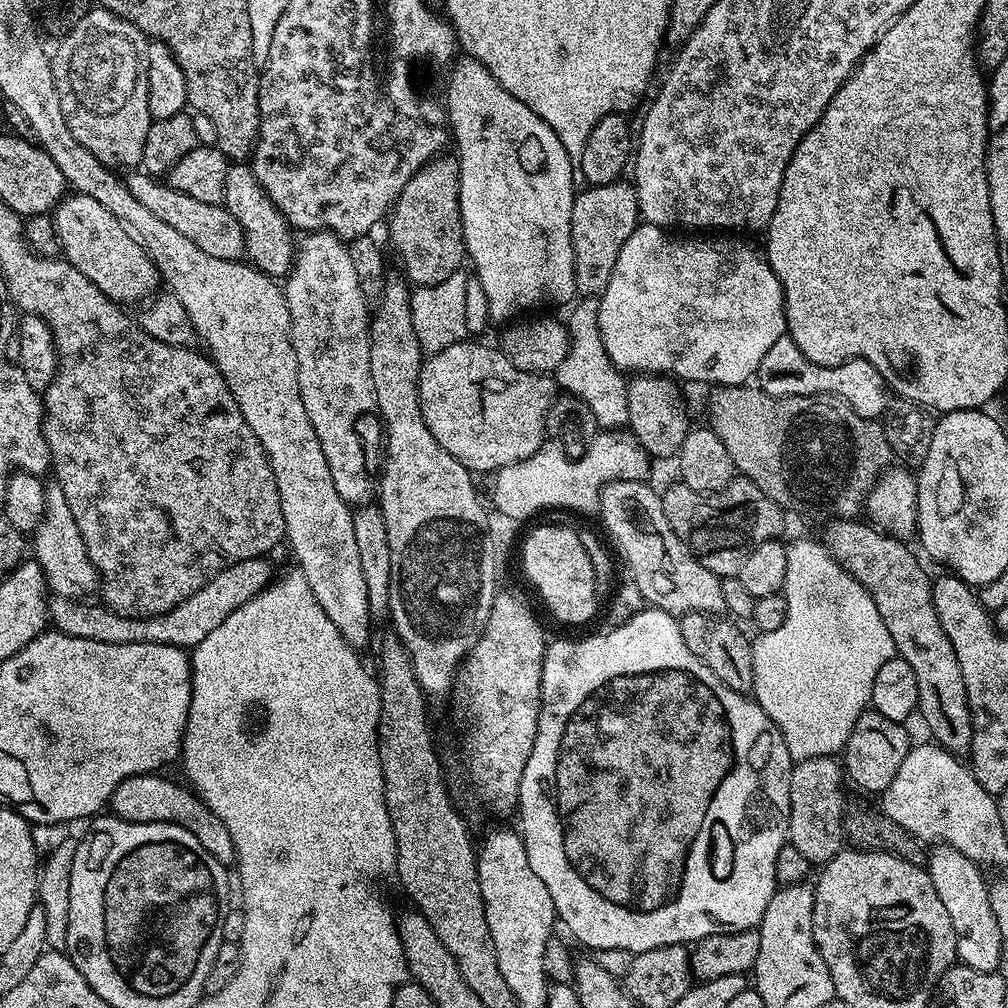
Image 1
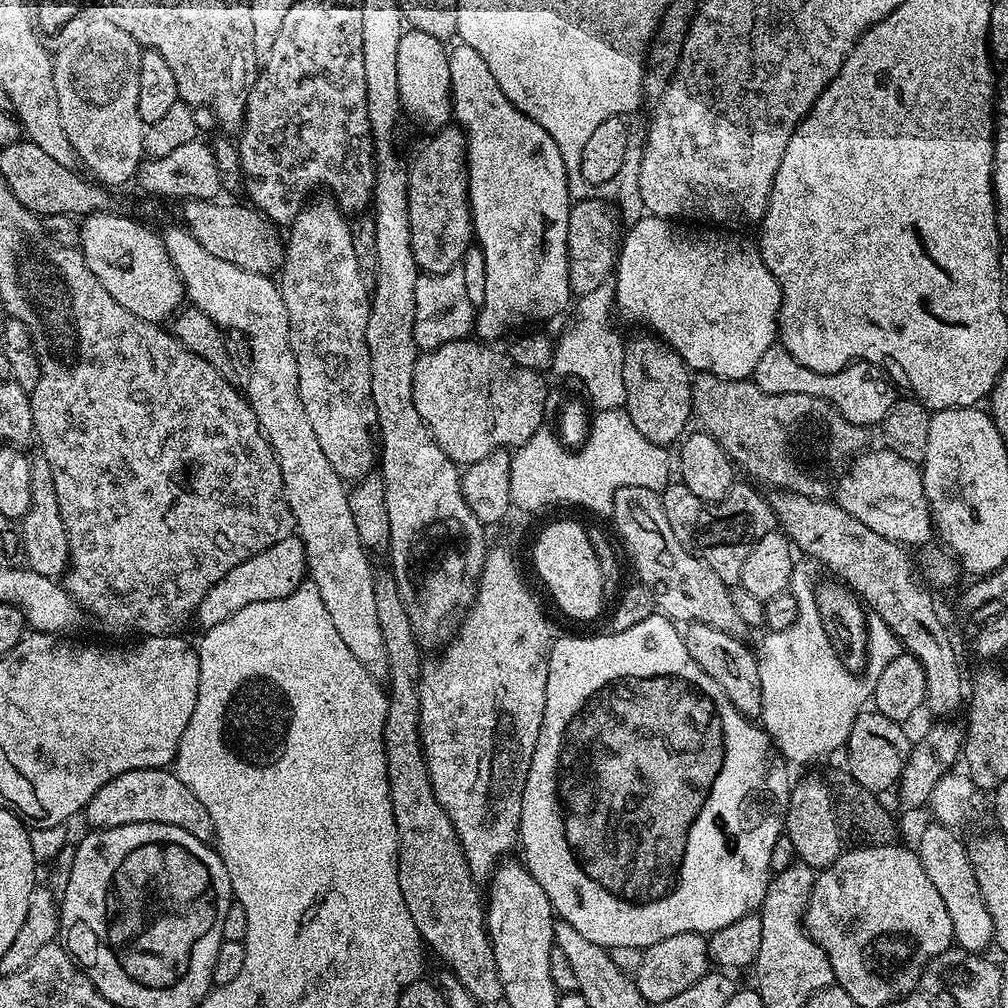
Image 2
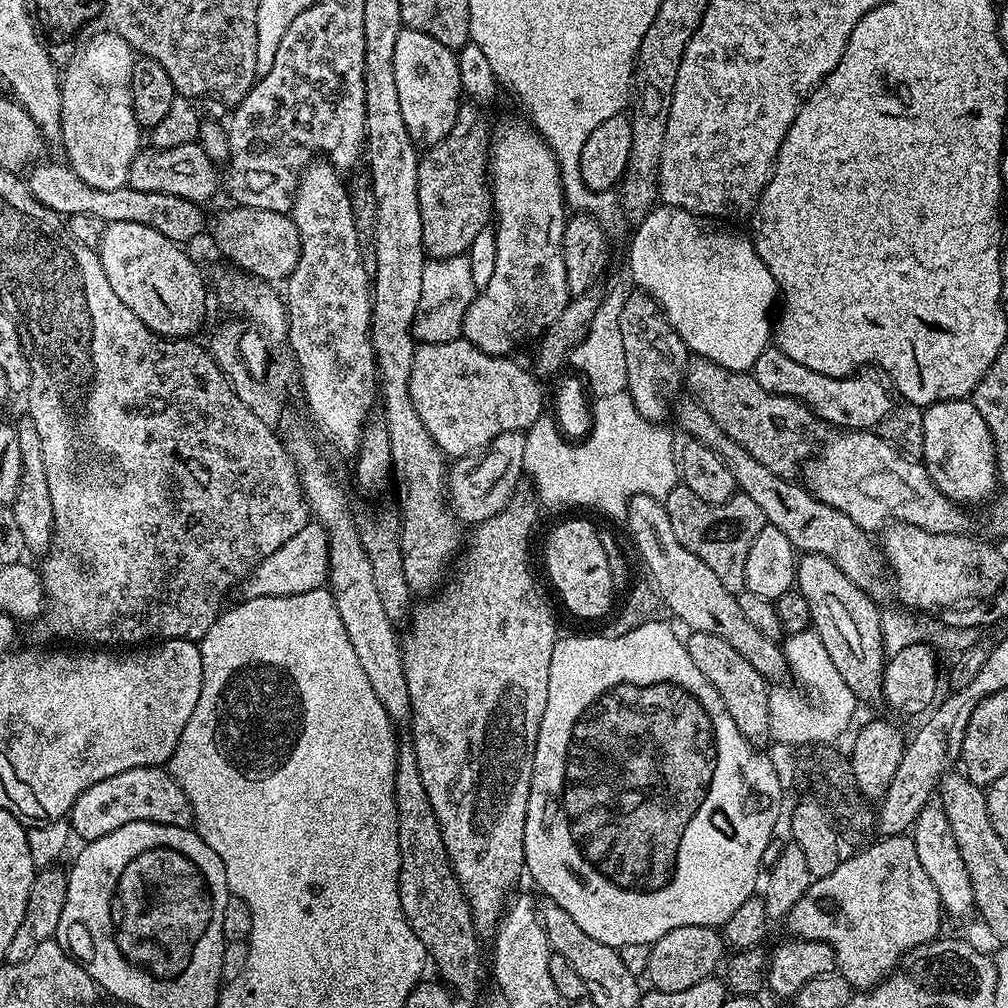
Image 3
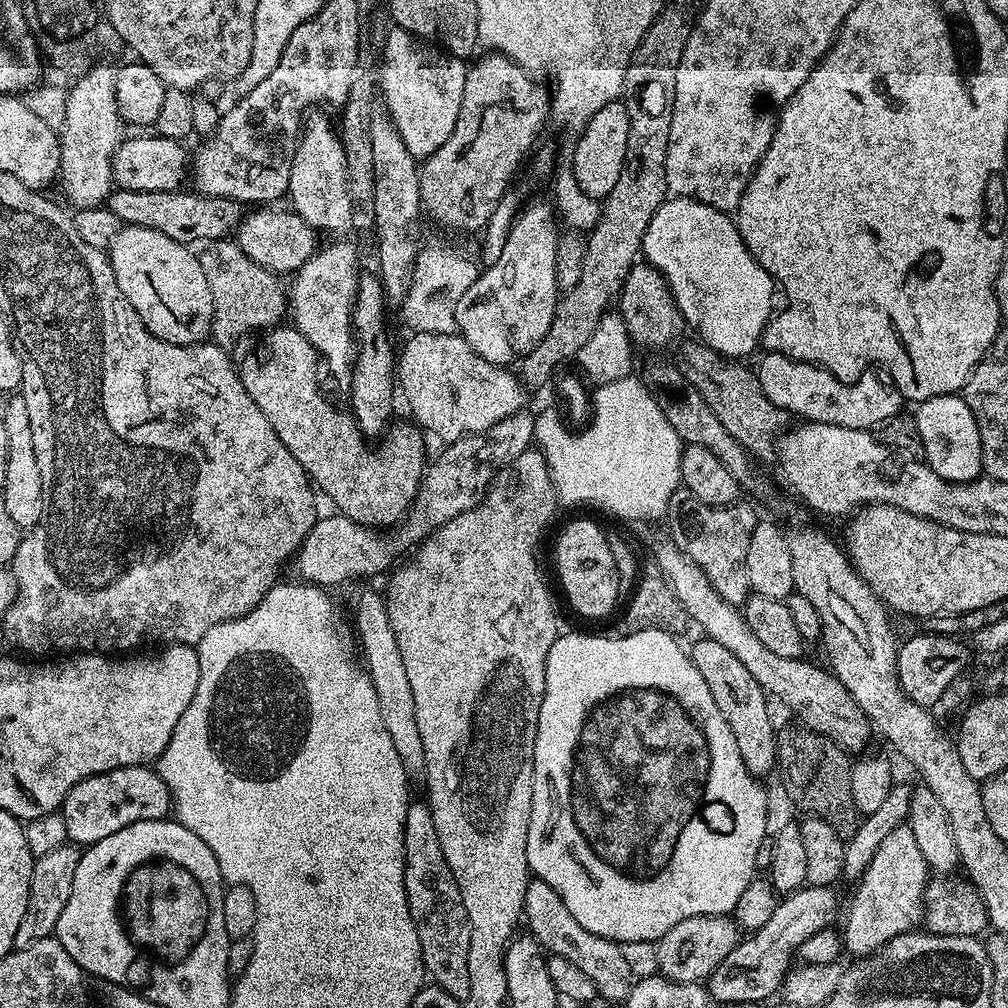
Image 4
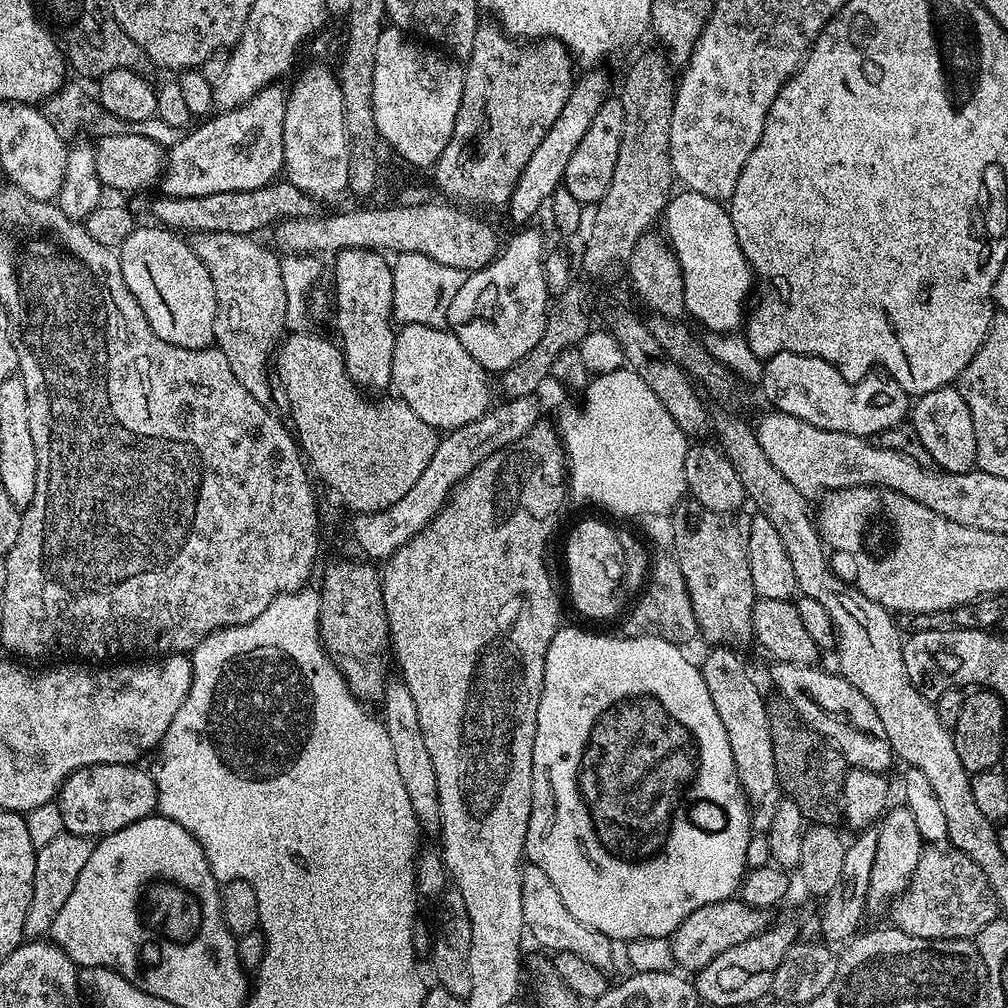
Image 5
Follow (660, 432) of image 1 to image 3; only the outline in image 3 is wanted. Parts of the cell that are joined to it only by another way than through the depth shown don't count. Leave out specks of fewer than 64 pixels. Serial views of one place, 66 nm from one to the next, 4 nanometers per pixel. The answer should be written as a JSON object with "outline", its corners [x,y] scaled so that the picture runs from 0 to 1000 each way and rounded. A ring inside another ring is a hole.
{"outline":[[[642,292],[625,293],[617,308],[616,325],[621,351],[621,387],[637,415],[662,418],[683,367],[685,350],[681,339],[677,339],[673,327],[659,314],[659,307]]]}

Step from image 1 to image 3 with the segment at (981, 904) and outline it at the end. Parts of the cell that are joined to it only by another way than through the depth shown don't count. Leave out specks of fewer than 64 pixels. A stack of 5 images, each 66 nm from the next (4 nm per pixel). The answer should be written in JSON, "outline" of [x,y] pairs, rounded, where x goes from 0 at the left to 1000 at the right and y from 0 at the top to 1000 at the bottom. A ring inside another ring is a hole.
{"outline":[[[922,796],[918,799],[906,815],[903,828],[919,868],[922,869],[923,875],[927,875],[927,883],[931,883],[934,902],[944,909],[965,908],[968,905],[968,896],[966,883],[962,879],[962,867],[958,867],[958,859],[950,843],[950,834],[946,831],[946,823],[942,823],[942,812],[938,812],[932,797]]]}

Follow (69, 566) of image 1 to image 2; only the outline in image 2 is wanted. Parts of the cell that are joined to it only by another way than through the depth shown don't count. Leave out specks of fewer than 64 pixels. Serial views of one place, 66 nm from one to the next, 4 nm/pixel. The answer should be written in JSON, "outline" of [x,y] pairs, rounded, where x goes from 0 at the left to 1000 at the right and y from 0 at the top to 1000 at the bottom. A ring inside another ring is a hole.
{"outline":[[[42,450],[31,453],[30,506],[19,521],[22,552],[33,567],[53,573],[63,572],[67,563],[67,531],[58,506],[58,489],[54,486],[54,470],[50,470],[50,458]]]}

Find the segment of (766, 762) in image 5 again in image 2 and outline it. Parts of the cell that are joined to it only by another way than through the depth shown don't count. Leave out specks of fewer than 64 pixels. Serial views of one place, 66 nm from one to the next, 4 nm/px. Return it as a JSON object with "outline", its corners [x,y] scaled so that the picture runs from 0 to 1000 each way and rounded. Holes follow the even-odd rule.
{"outline":[[[685,619],[678,624],[679,640],[685,645],[685,653],[716,681],[720,692],[728,696],[735,708],[743,712],[753,711],[756,704],[756,673],[754,672],[754,657],[749,646],[746,647],[737,638],[735,632],[725,631],[716,625],[708,625],[708,621],[699,619]]]}

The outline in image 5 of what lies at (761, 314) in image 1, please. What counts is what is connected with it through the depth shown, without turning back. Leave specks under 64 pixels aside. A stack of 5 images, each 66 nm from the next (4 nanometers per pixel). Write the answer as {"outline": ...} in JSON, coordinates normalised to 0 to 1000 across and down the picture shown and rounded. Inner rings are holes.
{"outline":[[[675,188],[675,191],[668,193],[662,200],[662,205],[657,211],[657,219],[659,218],[658,233],[661,235],[667,251],[671,253],[671,259],[675,262],[675,267],[679,270],[679,309],[685,314],[688,313],[690,317],[695,317],[702,324],[701,328],[706,331],[726,331],[737,322],[740,316],[740,305],[738,301],[742,298],[742,289],[748,283],[748,271],[746,265],[742,263],[742,257],[736,252],[736,244],[732,244],[732,236],[728,232],[728,220],[724,216],[721,205],[715,199],[705,198],[700,196],[700,192],[692,192],[682,188]]]}

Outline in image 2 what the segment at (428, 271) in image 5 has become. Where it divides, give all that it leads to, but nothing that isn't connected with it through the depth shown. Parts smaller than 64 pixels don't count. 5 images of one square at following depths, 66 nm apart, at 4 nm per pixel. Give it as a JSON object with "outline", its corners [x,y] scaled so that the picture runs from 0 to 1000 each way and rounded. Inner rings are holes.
{"outline":[[[456,264],[442,272],[418,273],[411,288],[411,339],[418,350],[442,343],[442,339],[462,337],[470,329],[470,305],[462,292],[461,277]]]}

